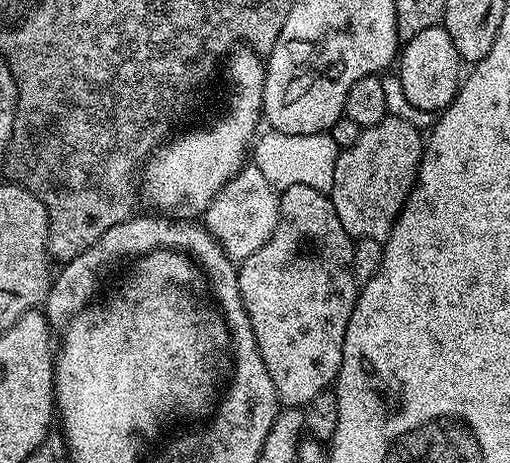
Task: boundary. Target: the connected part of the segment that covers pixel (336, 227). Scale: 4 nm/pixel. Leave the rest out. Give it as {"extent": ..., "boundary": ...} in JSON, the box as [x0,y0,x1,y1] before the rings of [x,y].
{"extent":[239,186,359,405],"boundary":[[[291,186],[280,193],[275,234],[251,258],[240,261],[239,294],[282,405],[310,404],[337,379],[343,338],[359,291],[353,277],[353,245],[326,193]]]}

